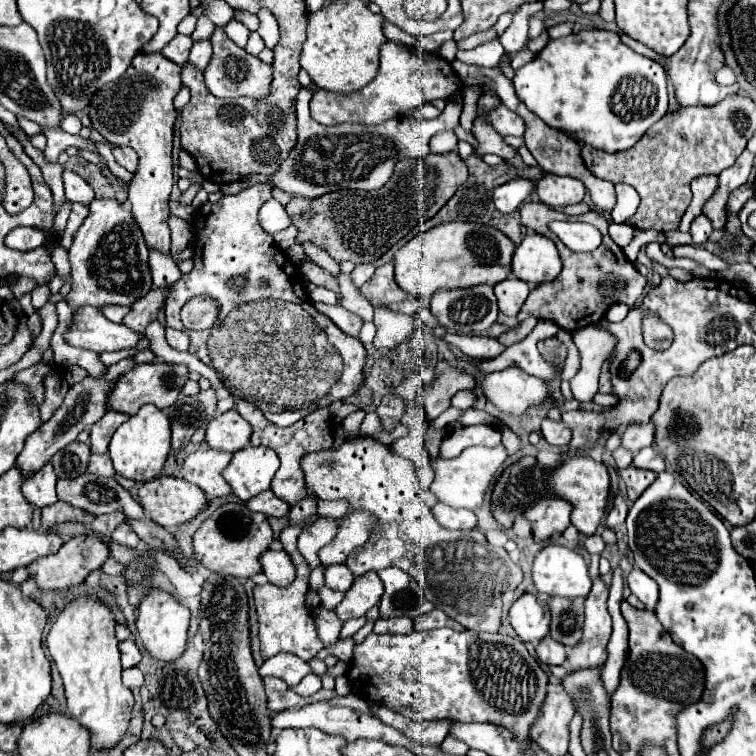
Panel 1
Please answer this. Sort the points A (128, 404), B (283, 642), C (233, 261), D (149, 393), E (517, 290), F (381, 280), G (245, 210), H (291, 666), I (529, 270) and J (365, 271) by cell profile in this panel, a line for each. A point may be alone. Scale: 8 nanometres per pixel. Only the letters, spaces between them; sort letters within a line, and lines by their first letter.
A D
B
C G
E
F
H
I
J

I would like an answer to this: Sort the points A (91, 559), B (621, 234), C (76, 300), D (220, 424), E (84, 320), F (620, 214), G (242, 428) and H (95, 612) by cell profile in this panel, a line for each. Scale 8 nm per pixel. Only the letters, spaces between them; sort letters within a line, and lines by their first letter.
A
B
C
D G
E
F
H

